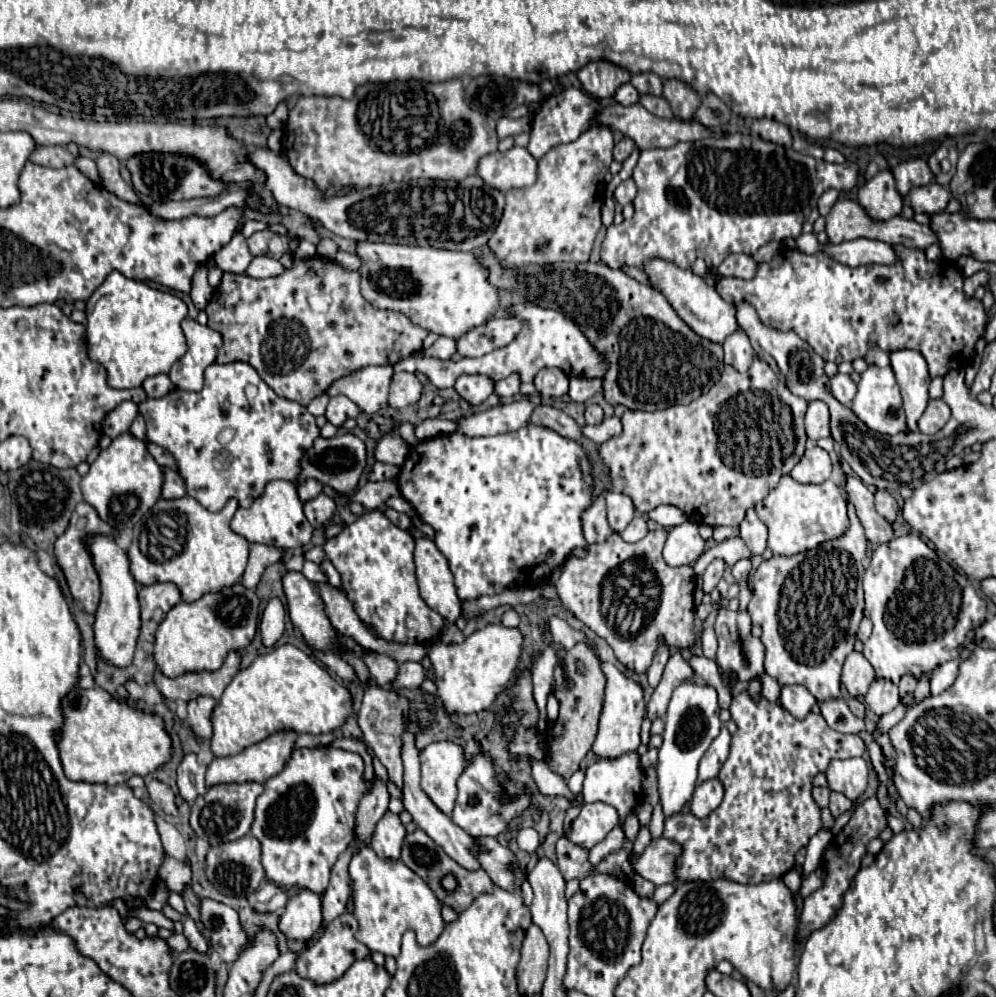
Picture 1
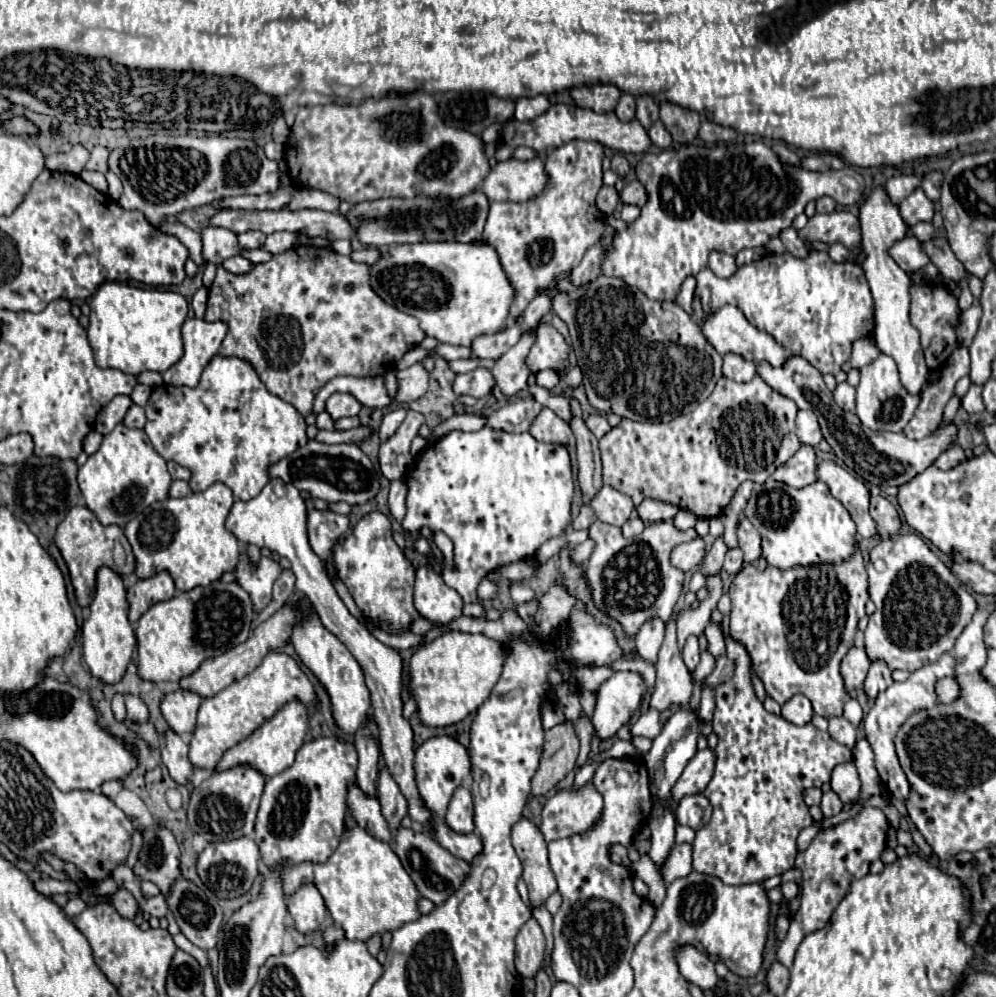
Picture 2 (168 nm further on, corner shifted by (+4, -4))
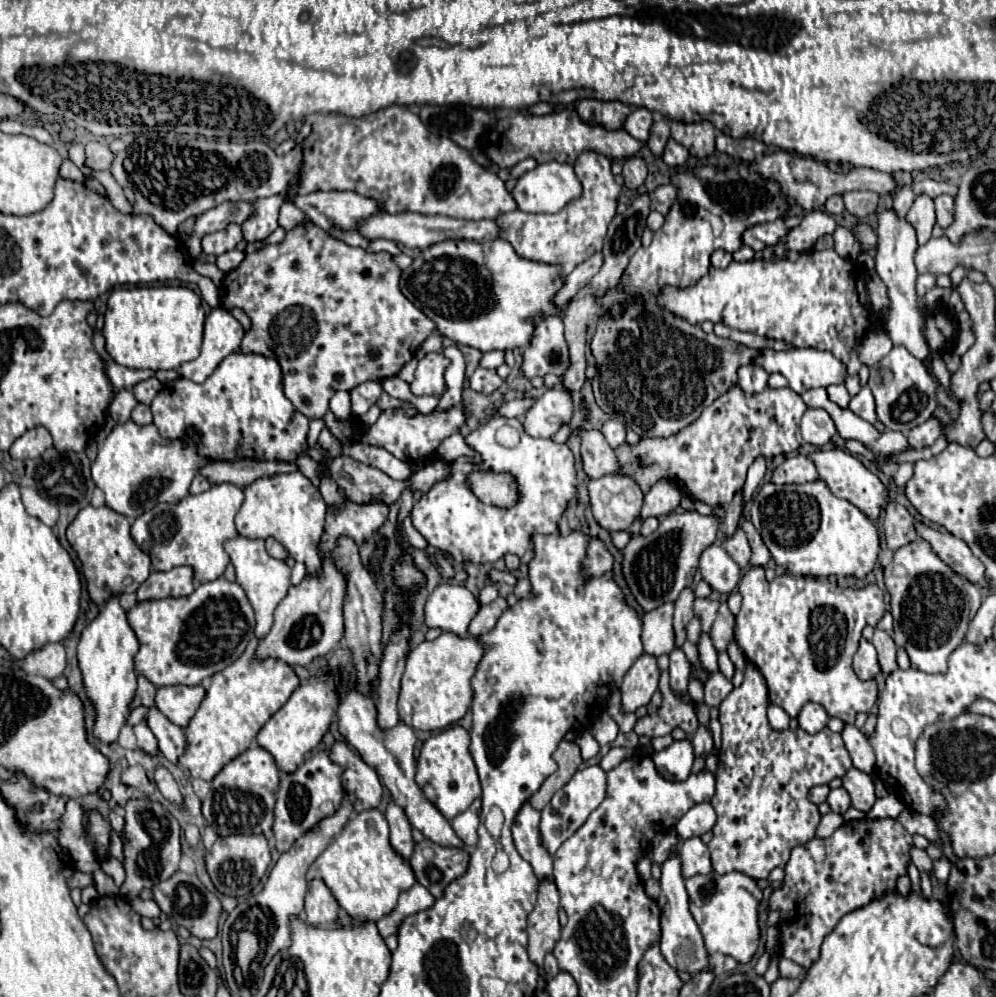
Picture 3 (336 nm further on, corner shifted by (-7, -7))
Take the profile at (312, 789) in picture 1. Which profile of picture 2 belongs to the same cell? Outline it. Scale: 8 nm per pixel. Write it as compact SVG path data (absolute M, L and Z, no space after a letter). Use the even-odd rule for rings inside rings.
M319 737L305 743L297 751L297 759L289 769L267 779L255 821L255 841L261 849L261 857L267 867L277 865L277 861L289 861L289 863L325 861L325 857L329 857L329 853L337 849L345 817L345 793L349 781L355 781L355 769L357 769L357 751L353 743L343 743L335 737Z

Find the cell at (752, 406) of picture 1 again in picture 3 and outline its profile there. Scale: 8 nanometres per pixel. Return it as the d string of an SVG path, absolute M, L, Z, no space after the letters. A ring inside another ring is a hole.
M732 386L678 434L670 438L642 436L640 444L620 444L620 448L614 450L620 460L620 472L616 474L632 476L644 492L648 492L656 480L668 478L678 486L686 486L690 500L724 506L744 486L746 472L756 456L772 460L804 444L800 436L800 418L804 412L804 400L790 388L766 386L764 392L748 396L738 386Z

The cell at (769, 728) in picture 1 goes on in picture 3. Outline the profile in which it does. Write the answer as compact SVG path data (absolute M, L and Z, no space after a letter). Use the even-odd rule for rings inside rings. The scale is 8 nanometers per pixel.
M746 660L744 682L734 688L720 704L720 724L722 724L722 748L718 756L716 770L716 794L712 806L718 814L714 836L708 844L712 868L718 874L742 872L754 880L768 878L774 868L784 868L792 848L806 844L814 838L816 826L820 822L818 806L808 800L810 788L820 784L830 784L834 778L842 778L850 768L852 760L844 748L842 736L824 728L816 734L808 734L802 728L796 730L774 730L766 716L768 710L768 688L760 670Z

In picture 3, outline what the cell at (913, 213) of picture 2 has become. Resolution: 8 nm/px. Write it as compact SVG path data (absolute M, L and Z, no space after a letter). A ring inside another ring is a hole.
M918 196L912 208L906 214L906 220L916 228L918 244L926 244L932 236L932 228L936 224L936 210L934 210L934 200L930 196Z

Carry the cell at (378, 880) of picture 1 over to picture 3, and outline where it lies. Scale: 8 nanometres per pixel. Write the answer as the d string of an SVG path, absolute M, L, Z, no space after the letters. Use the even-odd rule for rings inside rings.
M364 810L350 820L314 860L306 874L306 880L310 878L324 880L354 924L378 922L388 916L396 908L398 896L416 884L412 866L390 844L388 822L380 810Z

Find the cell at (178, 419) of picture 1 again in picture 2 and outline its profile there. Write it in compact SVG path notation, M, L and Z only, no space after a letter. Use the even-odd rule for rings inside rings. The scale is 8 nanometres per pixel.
M215 355L203 369L197 387L155 387L145 405L145 413L145 433L151 445L165 461L175 461L187 469L193 469L193 477L189 481L193 491L205 491L209 485L221 481L233 491L235 497L243 501L253 499L265 487L265 483L269 481L269 465L285 459L295 449L307 443L305 419L297 413L297 409L293 409L293 405L271 395L257 377L253 365L239 357Z

